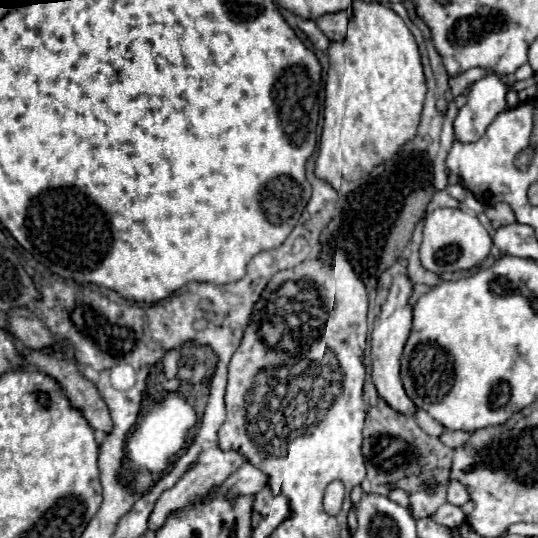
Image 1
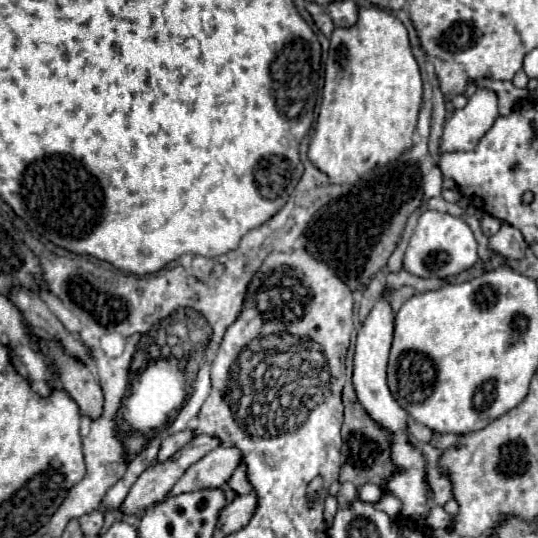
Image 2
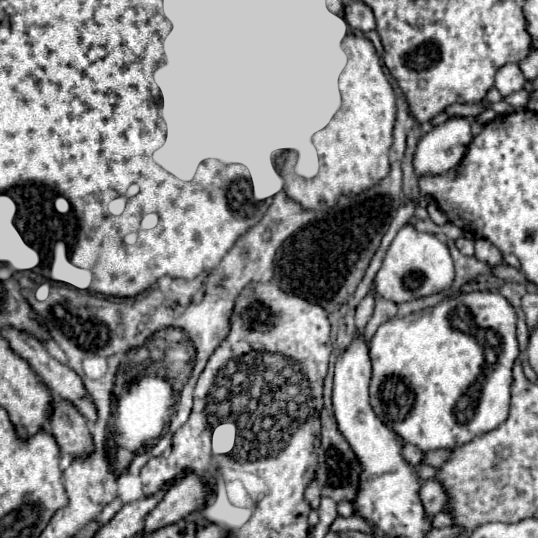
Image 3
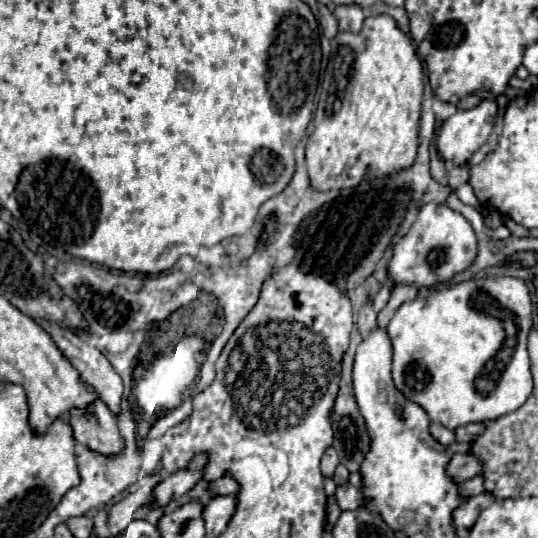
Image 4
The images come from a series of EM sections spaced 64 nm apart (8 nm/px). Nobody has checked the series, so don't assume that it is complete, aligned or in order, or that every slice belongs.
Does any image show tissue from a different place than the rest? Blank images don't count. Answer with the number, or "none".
none

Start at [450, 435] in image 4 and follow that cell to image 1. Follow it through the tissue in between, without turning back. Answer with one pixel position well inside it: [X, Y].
[431, 426]

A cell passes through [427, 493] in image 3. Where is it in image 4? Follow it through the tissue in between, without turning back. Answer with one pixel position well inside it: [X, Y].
[464, 466]

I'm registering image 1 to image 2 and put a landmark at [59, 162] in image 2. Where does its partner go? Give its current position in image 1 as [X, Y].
[63, 193]

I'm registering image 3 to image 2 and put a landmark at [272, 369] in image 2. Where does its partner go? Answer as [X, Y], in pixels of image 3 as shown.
[252, 391]

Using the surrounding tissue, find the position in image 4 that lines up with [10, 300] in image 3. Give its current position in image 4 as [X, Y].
[31, 277]

